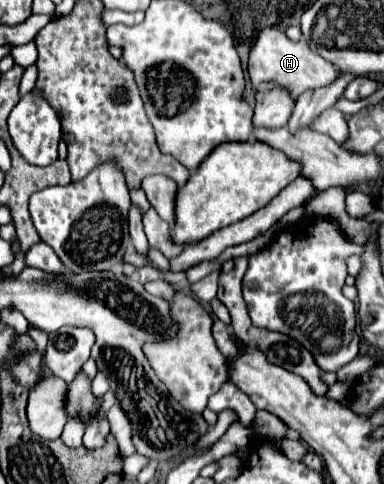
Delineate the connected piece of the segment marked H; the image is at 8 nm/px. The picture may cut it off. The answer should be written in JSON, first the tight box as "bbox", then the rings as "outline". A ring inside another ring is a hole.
{"bbox":[247,28,337,96],"outline":[[[265,28],[251,52],[249,52],[249,62],[247,62],[247,72],[251,76],[251,84],[255,90],[261,88],[273,88],[273,86],[287,86],[291,88],[293,96],[299,96],[305,90],[327,86],[337,78],[337,68],[331,62],[325,62],[319,54],[313,54],[309,46],[305,46],[305,40],[291,42],[281,30],[277,28]]]}

